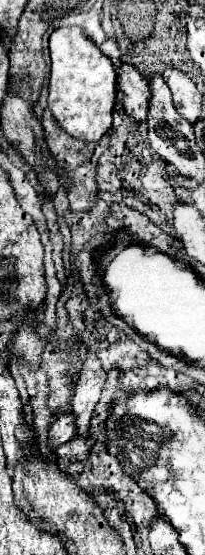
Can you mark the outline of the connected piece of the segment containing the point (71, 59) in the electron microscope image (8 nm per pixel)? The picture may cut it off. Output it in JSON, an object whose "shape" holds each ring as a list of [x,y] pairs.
{"shape":[[[79,26],[57,28],[49,38],[51,50],[51,82],[49,82],[49,108],[59,126],[73,138],[97,142],[113,124],[115,106],[115,70],[111,60],[87,38]]]}

